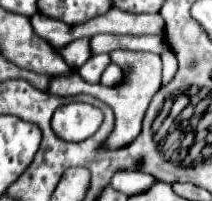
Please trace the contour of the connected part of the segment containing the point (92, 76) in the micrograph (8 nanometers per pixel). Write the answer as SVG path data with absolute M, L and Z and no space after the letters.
M95 54L95 56L91 56L91 58L79 68L79 74L81 74L87 82L97 84L99 78L101 78L101 74L103 74L103 70L105 70L109 64L111 64L109 54Z

